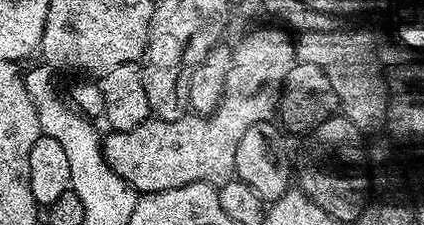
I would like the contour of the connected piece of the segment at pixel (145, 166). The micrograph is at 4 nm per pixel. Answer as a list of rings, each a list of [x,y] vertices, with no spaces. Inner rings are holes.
[[[274,27],[254,31],[238,48],[230,51],[226,88],[217,109],[209,115],[199,117],[187,113],[167,123],[151,117],[131,131],[111,130],[110,136],[107,134],[102,141],[102,152],[110,168],[139,193],[193,183],[208,183],[217,189],[235,178],[236,145],[240,145],[244,129],[271,122],[278,115],[282,86],[296,62],[295,40],[282,31]]]

